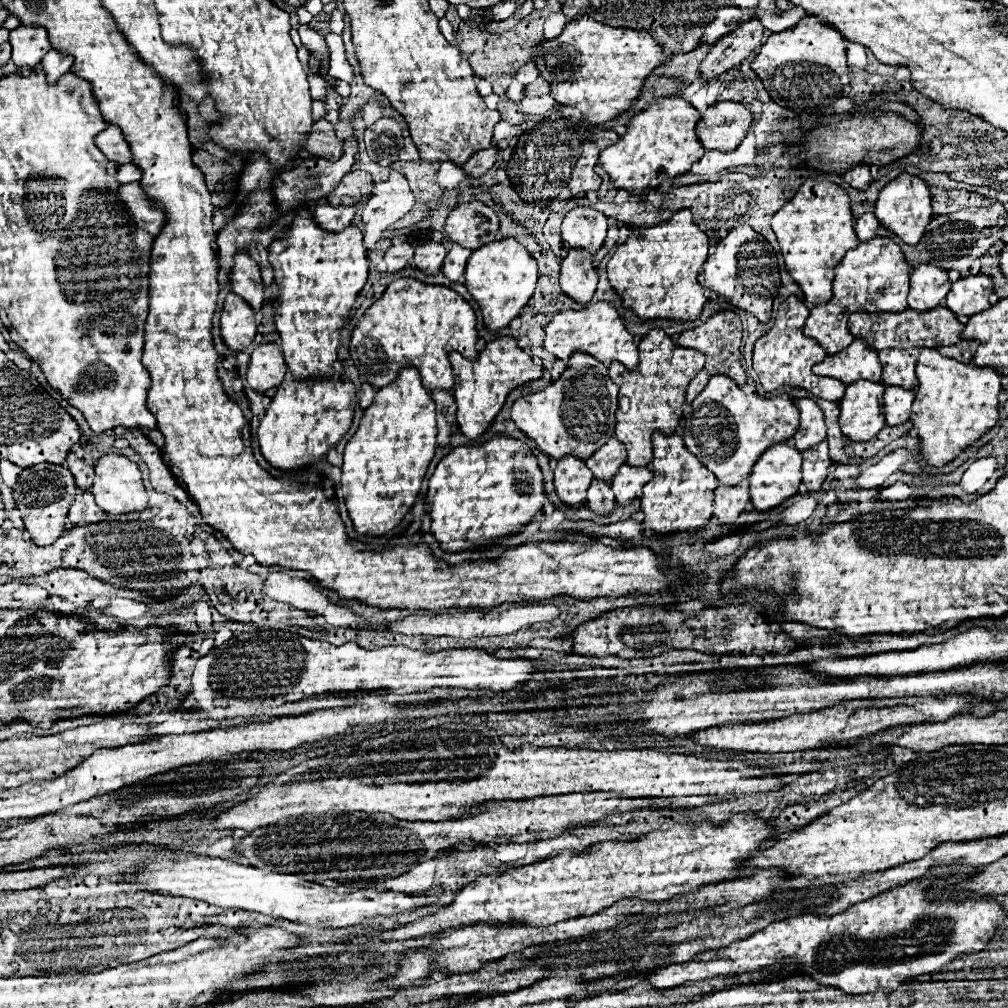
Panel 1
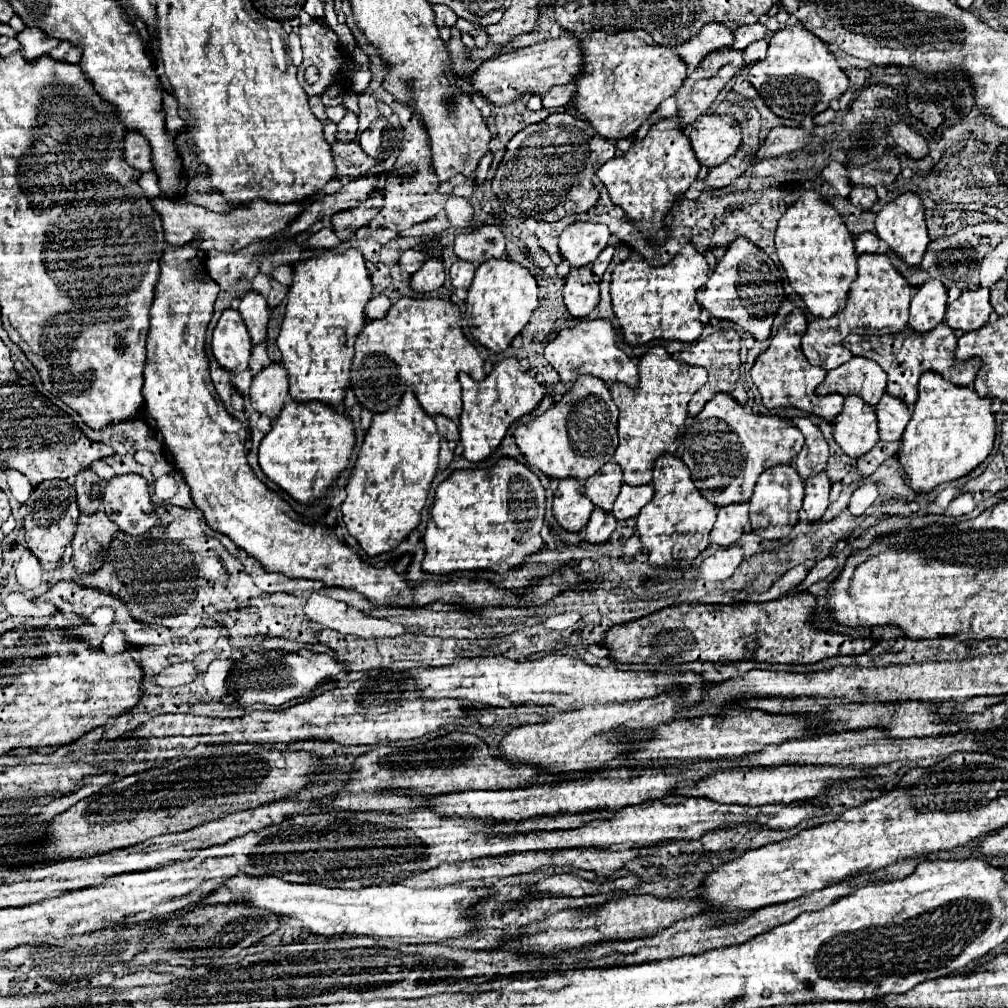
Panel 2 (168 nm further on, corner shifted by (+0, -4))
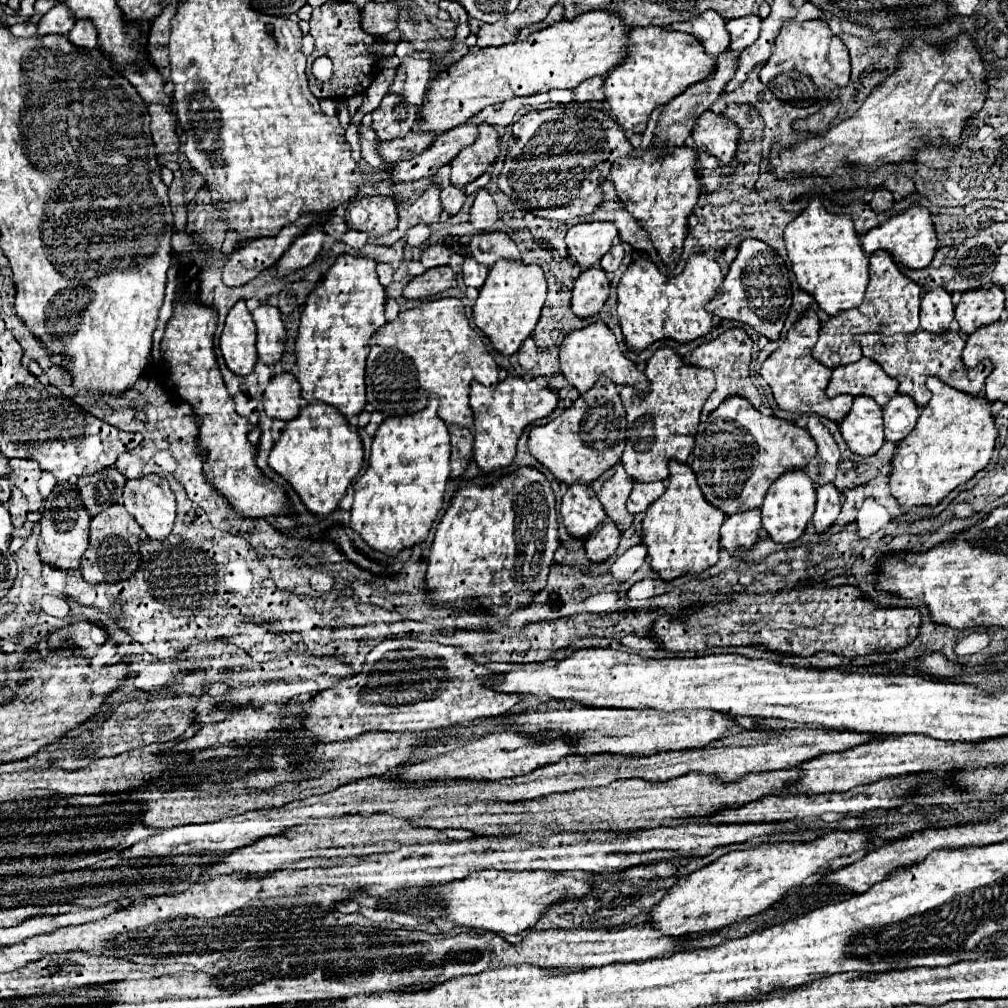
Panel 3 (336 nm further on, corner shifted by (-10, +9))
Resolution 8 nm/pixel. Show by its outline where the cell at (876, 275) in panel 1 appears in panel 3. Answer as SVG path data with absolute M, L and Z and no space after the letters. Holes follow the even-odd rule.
M875 251L869 257L869 287L865 291L865 299L857 309L843 311L839 317L831 317L825 325L821 325L819 341L813 347L811 355L821 365L829 369L837 369L841 365L849 365L861 359L859 345L855 343L853 335L859 333L915 333L919 329L919 299L921 299L921 287L917 283L911 283L905 275L901 275L899 267L891 259L887 251Z

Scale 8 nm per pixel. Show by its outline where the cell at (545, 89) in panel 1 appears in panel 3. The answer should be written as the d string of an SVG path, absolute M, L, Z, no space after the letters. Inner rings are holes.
M591 77L587 81L583 81L575 91L577 101L585 103L585 101L605 101L605 93L603 93L603 81L605 77Z

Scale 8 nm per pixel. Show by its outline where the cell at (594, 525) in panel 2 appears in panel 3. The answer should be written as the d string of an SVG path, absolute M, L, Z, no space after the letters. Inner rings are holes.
M603 519L603 523L585 541L587 559L593 563L607 561L615 553L619 539L621 531L615 527L615 523L611 523L611 519Z

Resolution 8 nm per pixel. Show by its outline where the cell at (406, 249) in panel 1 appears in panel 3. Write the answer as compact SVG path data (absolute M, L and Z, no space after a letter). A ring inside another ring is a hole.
M431 245L423 251L421 263L425 269L433 269L433 267L441 267L441 265L449 265L449 255L451 251L443 245Z

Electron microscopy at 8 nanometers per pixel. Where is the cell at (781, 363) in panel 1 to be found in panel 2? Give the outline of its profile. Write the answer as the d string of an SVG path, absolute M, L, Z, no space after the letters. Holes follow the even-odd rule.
M795 308L785 318L785 322L779 326L779 330L773 336L769 348L763 350L757 356L757 360L751 368L751 376L753 376L753 382L763 396L763 404L769 410L775 410L775 408L781 408L781 406L795 406L795 408L813 412L813 414L831 422L843 408L843 396L837 394L837 392L819 396L815 392L815 388L823 382L827 372L821 366L813 366L805 358L805 354L801 352L801 336L805 334L805 328L807 328L807 318L799 308Z

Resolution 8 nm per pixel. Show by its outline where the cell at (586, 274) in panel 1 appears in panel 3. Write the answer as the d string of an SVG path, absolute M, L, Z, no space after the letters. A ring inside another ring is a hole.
M591 267L583 271L573 287L573 299L571 299L573 313L581 319L595 317L609 297L609 287L611 285L603 269Z

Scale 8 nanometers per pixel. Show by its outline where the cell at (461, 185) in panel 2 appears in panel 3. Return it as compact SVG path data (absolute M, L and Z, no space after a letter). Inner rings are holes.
M447 185L445 189L441 189L441 203L443 203L443 213L447 213L449 217L457 215L459 209L461 209L461 205L465 203L463 189Z

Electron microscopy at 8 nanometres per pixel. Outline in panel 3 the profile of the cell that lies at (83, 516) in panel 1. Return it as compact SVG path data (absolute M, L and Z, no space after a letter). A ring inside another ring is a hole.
M115 505L99 513L95 519L91 519L89 549L81 561L83 579L91 585L97 585L97 583L119 583L123 579L133 577L141 563L139 545L141 545L141 527L123 505Z

